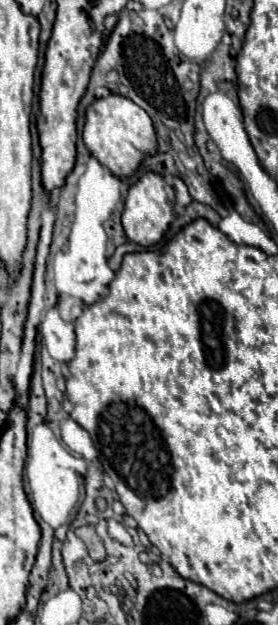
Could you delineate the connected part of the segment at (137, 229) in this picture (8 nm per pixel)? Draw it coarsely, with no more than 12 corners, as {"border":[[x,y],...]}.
{"border":[[155,172],[129,188],[127,240],[161,242],[175,218],[175,192]]}

